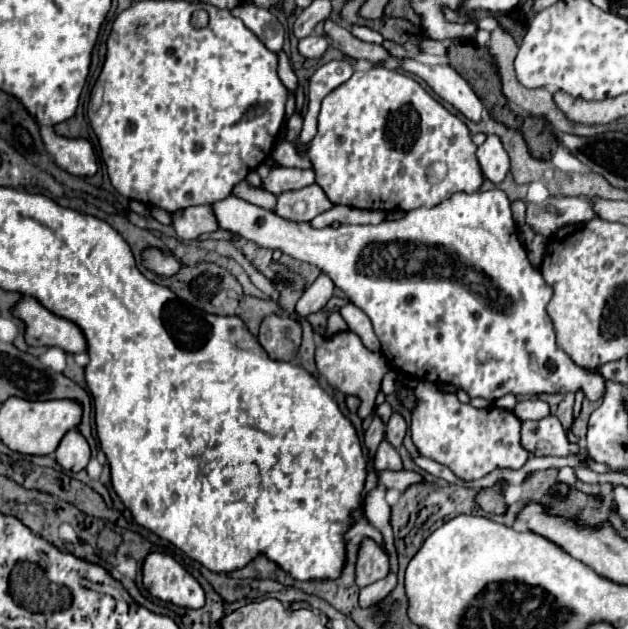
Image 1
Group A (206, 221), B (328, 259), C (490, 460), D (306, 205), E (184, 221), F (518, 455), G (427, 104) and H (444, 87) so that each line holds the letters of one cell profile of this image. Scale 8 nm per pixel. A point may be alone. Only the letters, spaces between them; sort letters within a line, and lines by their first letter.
A E
B
C F
D
G
H

